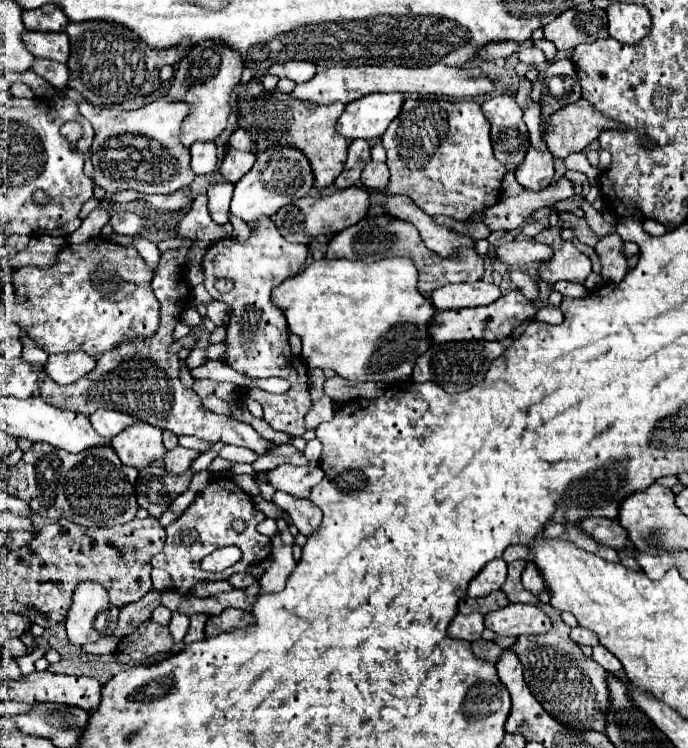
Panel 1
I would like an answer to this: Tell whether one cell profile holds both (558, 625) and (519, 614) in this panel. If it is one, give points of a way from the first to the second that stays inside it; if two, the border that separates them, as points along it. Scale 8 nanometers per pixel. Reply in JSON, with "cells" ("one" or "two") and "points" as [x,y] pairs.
{"cells":"two","points":[[510,602],[539,606],[549,616],[552,623],[551,629],[542,635],[524,634],[517,637]]}

